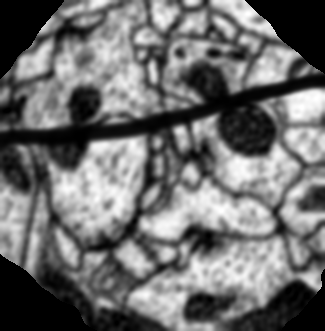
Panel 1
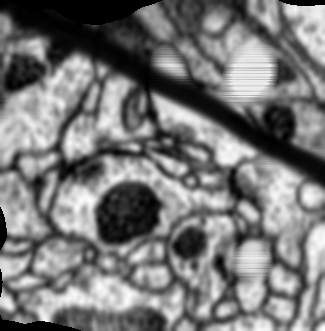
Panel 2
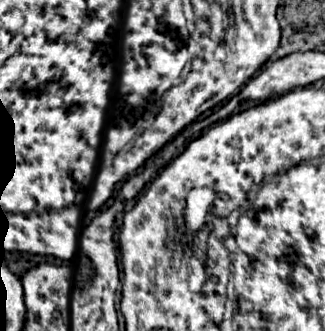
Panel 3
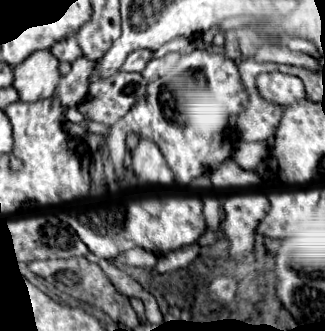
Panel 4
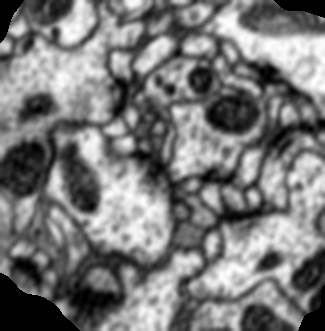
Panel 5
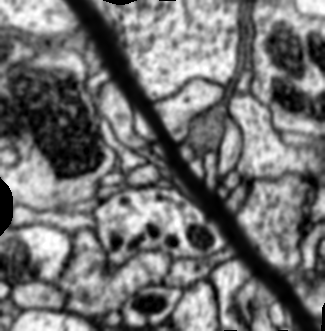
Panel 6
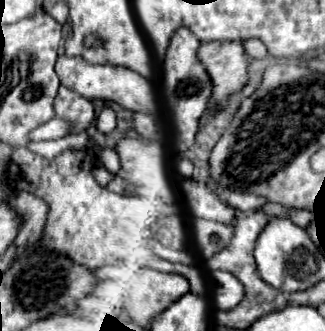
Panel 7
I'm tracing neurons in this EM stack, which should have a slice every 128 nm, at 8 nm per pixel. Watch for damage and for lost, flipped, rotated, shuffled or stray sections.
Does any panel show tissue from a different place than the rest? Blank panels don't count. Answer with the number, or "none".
3

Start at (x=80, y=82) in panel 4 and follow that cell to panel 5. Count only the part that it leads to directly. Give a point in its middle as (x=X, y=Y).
(x=195, y=15)

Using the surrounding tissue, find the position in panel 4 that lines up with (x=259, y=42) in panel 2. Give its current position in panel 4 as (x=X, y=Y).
(x=101, y=305)

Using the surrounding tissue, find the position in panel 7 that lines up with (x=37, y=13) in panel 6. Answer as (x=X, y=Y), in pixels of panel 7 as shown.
(x=291, y=26)

